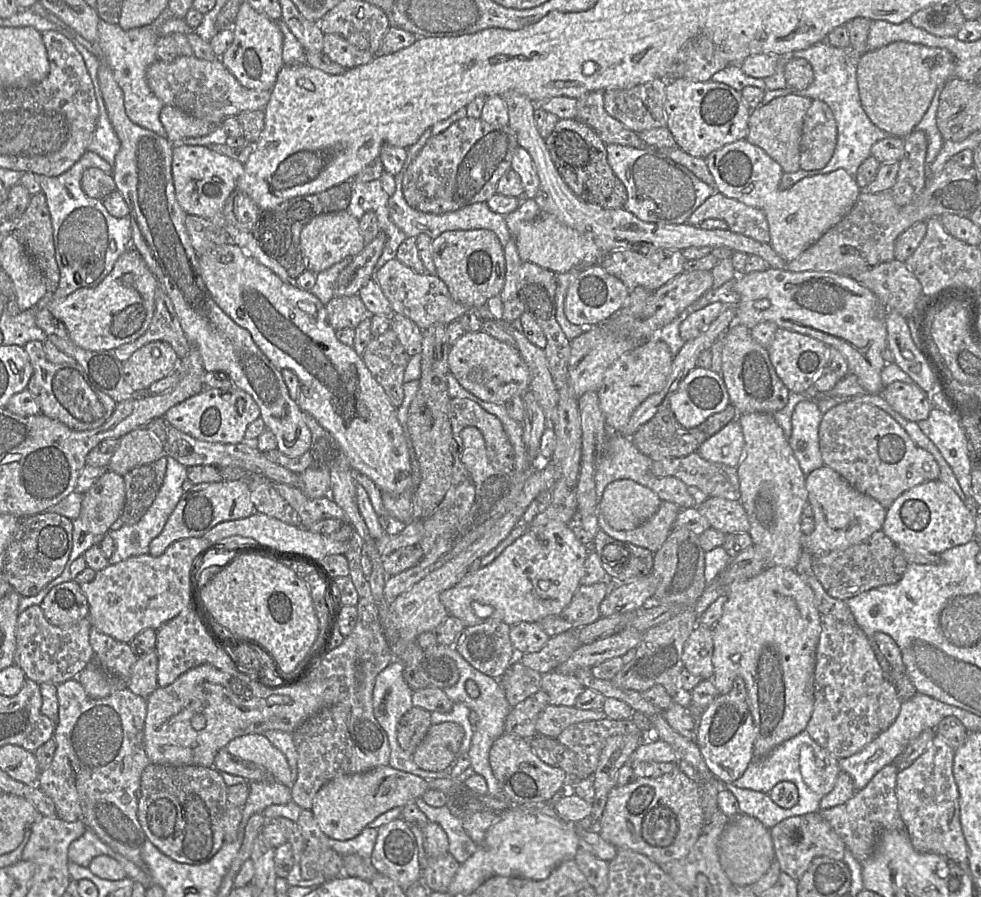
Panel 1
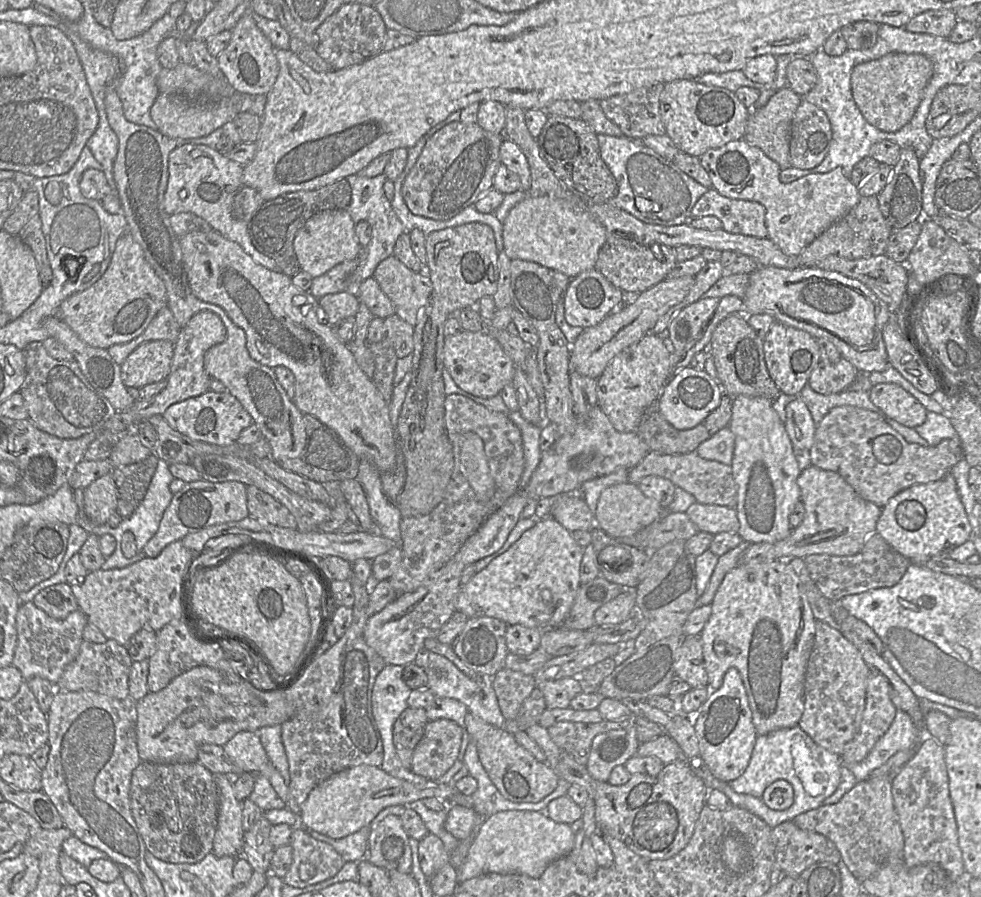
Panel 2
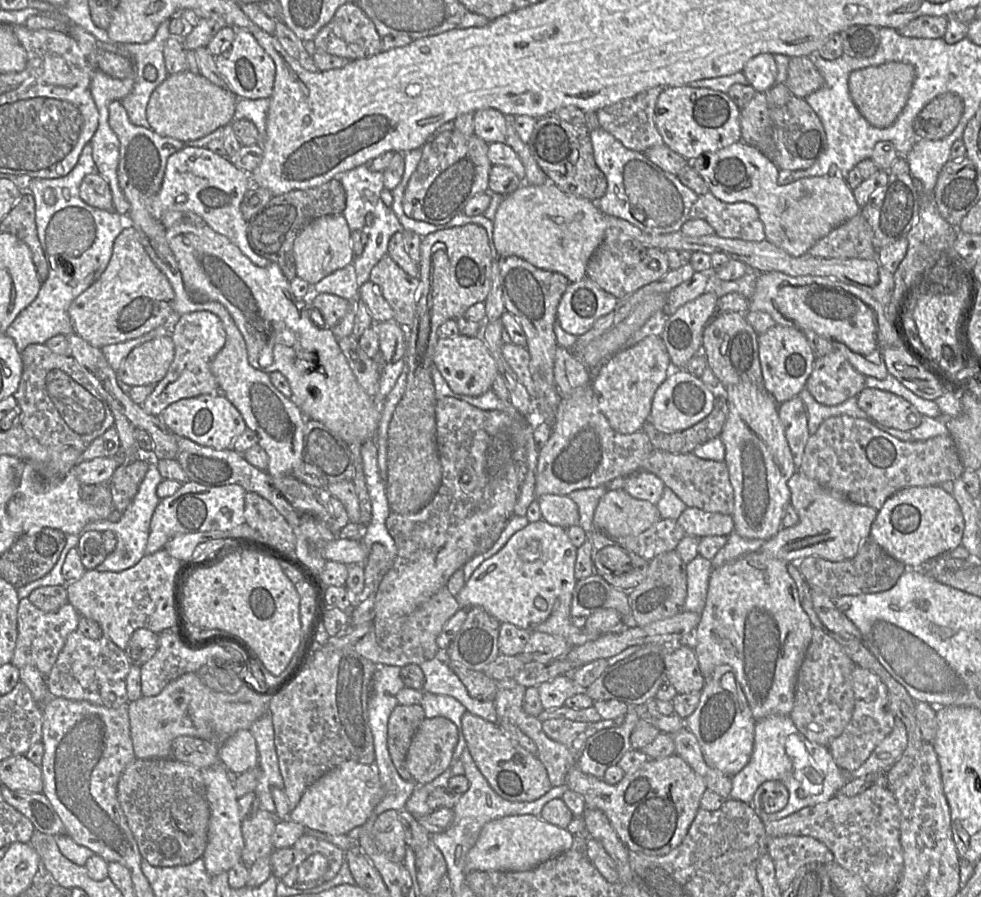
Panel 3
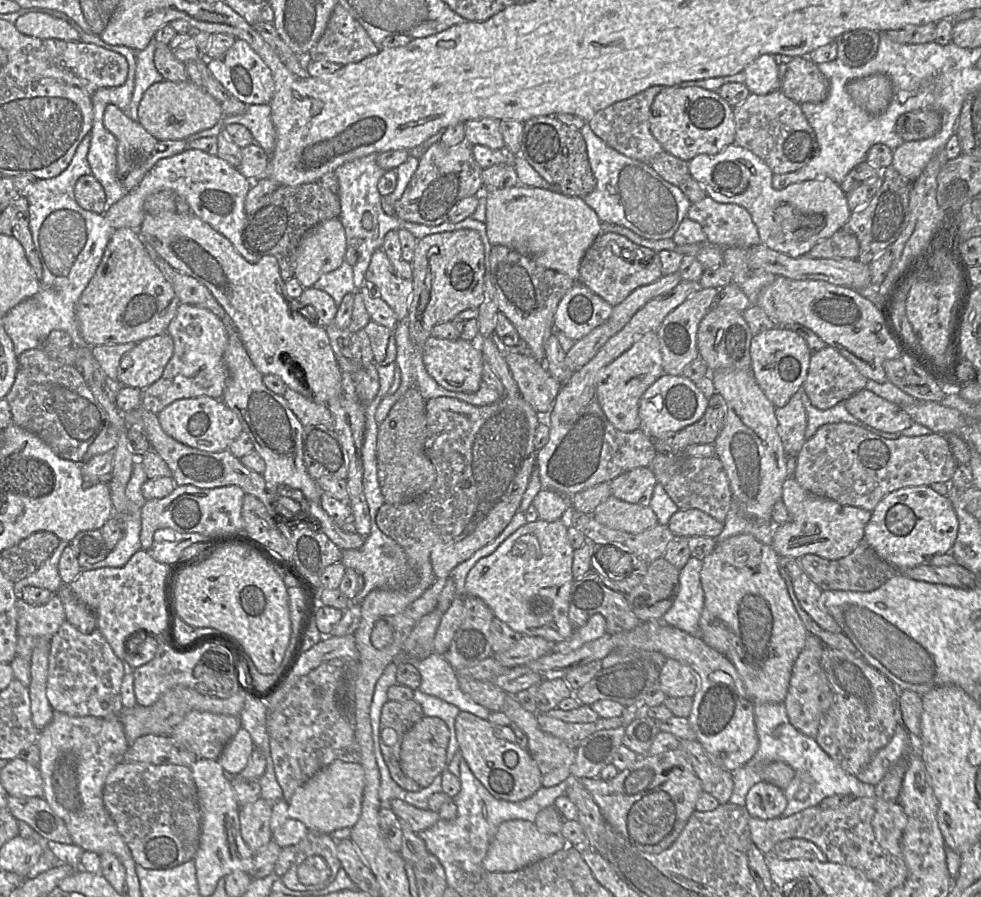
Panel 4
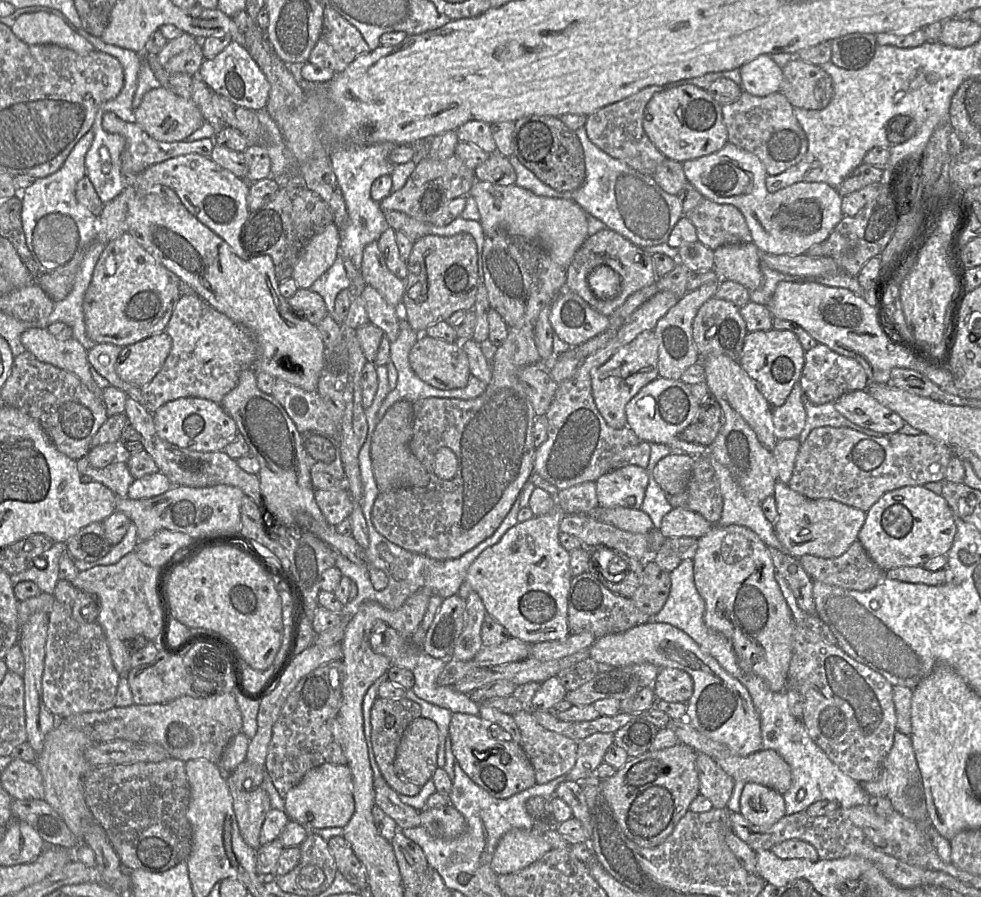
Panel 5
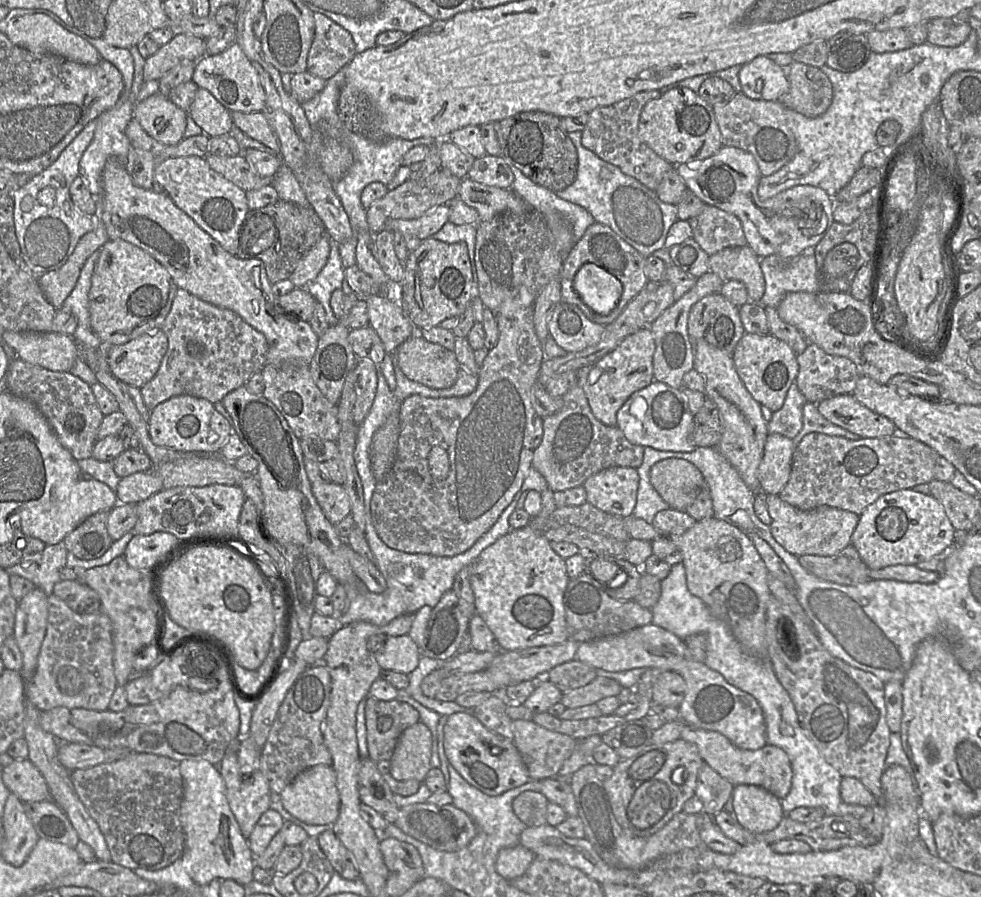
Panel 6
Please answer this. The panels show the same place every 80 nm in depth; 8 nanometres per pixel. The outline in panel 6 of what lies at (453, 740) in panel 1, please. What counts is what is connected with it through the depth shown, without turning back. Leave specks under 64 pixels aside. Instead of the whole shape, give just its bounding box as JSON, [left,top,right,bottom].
[391,721,432,784]

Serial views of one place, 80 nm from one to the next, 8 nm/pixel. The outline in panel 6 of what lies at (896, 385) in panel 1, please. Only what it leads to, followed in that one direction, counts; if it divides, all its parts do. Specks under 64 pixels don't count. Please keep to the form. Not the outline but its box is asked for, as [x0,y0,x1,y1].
[817,393,895,438]

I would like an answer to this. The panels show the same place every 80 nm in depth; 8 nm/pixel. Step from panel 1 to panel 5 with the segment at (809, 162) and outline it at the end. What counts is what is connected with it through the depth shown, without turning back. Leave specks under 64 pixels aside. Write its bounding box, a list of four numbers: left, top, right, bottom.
[722,91,807,176]

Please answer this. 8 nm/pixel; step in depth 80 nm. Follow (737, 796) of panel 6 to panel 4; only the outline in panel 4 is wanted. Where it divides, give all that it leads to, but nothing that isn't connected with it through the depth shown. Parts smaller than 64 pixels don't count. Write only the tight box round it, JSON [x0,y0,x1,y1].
[744,781,787,820]

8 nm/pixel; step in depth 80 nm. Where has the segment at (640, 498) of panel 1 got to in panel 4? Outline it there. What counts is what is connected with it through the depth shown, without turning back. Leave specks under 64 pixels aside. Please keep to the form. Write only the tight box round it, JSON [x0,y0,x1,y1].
[592,495,658,534]

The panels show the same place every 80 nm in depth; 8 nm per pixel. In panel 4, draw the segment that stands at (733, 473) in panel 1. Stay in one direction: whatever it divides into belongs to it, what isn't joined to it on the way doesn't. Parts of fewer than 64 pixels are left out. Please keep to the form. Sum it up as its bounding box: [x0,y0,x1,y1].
[648,452,732,522]

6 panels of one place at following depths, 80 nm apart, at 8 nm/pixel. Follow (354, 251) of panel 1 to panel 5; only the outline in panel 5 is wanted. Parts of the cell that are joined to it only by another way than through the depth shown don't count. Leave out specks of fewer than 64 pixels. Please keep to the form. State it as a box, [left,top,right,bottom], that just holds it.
[291,222,340,289]

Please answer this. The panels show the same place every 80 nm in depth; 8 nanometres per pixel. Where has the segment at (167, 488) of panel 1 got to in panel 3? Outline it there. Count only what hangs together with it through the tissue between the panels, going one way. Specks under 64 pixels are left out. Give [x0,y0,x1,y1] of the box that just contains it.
[83,460,163,572]

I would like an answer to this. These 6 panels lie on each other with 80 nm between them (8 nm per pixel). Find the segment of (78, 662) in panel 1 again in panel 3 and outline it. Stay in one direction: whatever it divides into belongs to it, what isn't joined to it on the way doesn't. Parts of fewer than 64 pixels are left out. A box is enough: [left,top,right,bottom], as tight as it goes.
[11,598,80,678]

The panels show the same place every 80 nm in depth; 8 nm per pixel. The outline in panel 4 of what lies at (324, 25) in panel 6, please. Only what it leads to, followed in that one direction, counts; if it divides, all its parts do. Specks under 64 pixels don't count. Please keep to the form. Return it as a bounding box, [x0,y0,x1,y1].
[309,4,378,66]

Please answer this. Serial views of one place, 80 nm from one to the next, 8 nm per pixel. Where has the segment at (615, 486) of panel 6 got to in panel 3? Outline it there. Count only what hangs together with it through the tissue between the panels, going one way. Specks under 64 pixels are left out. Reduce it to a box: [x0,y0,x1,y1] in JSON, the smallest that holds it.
[622,470,665,504]

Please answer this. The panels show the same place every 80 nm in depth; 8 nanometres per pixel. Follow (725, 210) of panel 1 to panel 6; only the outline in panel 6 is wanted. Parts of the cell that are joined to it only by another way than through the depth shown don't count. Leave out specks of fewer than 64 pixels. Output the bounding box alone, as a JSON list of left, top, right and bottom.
[687,204,747,256]

